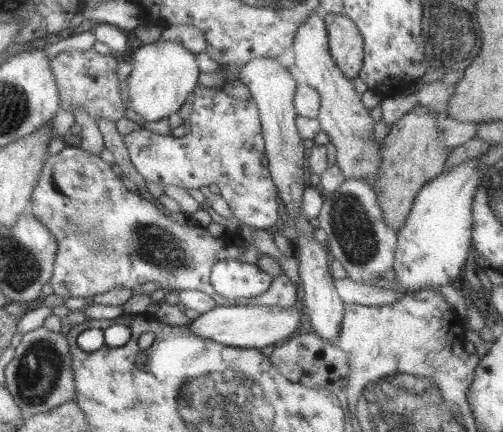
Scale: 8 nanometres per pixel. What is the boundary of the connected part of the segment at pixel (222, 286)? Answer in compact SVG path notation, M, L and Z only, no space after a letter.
M217 260L210 271L210 284L215 293L225 299L257 297L272 282L267 273L260 273L256 265L240 262L231 266L224 260Z

